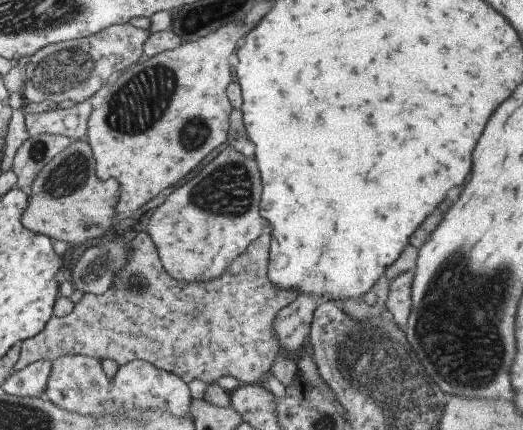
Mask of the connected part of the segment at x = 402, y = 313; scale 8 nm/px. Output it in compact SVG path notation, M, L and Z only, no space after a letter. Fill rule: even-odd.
M406 272L399 274L389 284L385 309L398 326L405 325L409 314L410 282L412 282L412 272Z

